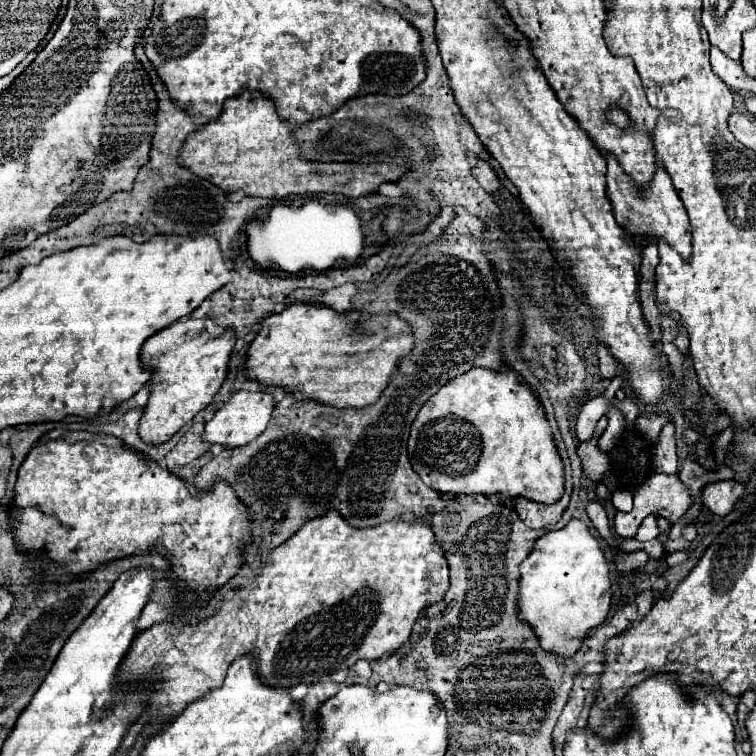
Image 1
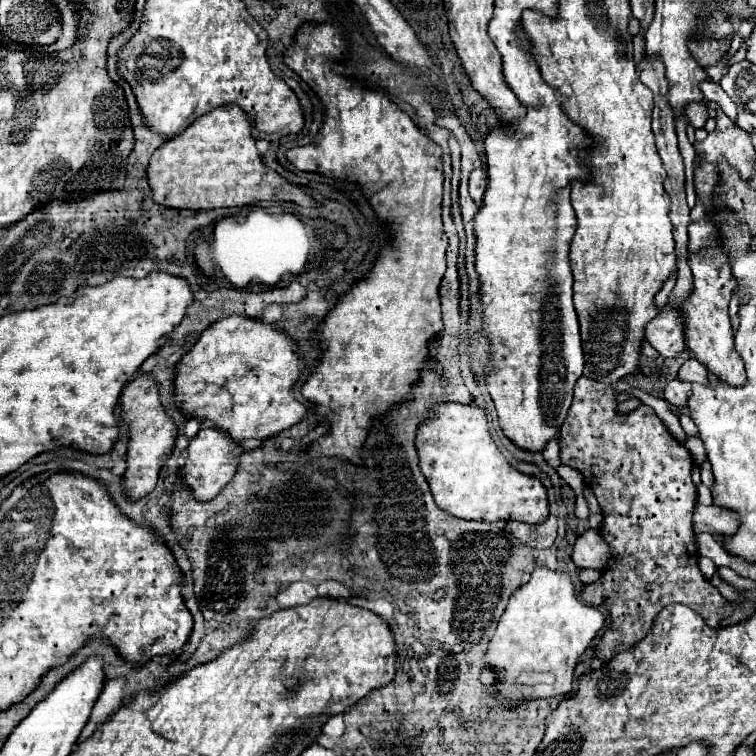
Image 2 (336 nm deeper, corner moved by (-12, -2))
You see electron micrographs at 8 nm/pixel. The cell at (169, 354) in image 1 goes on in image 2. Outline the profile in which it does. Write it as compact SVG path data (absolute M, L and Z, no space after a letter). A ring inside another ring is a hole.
M138 373L122 391L120 395L120 409L124 411L124 421L130 427L130 443L126 453L126 489L130 497L144 497L148 495L160 475L160 469L166 459L170 459L174 451L174 443L178 437L178 427L174 419L166 413L160 403L158 383L150 373Z

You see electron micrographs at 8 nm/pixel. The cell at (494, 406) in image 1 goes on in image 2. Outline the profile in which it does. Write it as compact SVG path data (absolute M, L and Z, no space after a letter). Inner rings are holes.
M436 403L430 417L418 427L416 445L420 471L442 511L460 519L516 519L530 525L548 519L548 489L538 477L520 473L504 459L480 407L472 403Z

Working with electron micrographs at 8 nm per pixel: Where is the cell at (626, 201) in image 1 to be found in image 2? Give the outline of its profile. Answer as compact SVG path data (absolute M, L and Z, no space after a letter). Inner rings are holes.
M708 247L706 251L690 253L690 269L694 273L694 289L684 303L674 307L684 323L686 345L698 357L700 363L708 365L708 369L716 377L726 379L730 385L742 385L744 361L740 361L740 355L734 349L734 333L728 317L728 303L736 289L736 281L730 273L724 247Z

